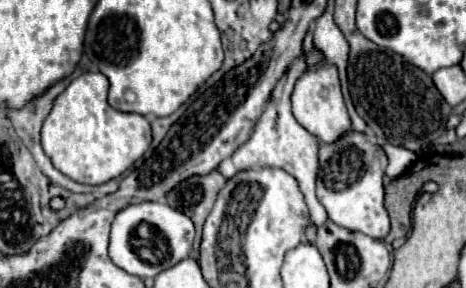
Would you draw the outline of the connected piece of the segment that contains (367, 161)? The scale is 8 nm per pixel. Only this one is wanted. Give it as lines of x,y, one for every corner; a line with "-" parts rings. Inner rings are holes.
348,132
334,144
320,144
320,170
316,194
328,212
328,218
342,228
362,232
372,238
386,238
390,232
388,212
384,208
382,176
386,170
386,156
380,146
370,144
366,134

